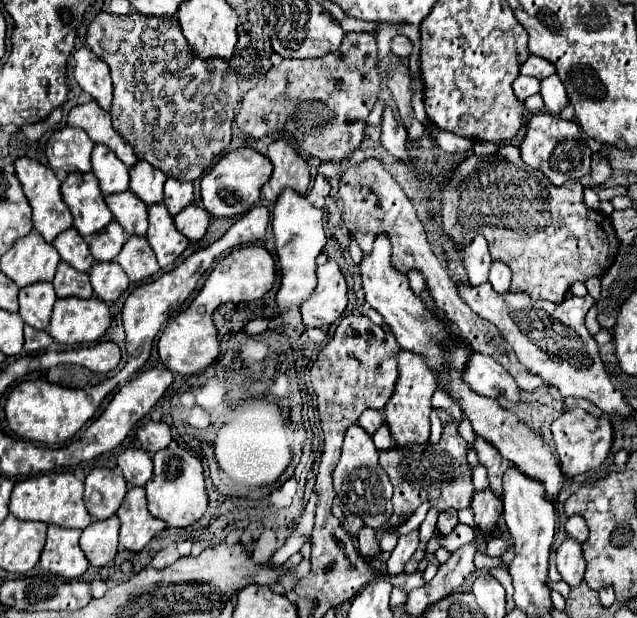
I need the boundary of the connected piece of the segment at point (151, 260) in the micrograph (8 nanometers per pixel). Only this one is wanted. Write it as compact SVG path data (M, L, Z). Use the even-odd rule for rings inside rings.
M129 236L117 256L117 262L121 264L131 282L141 282L159 272L157 258L153 256L153 250L149 248L145 236Z

